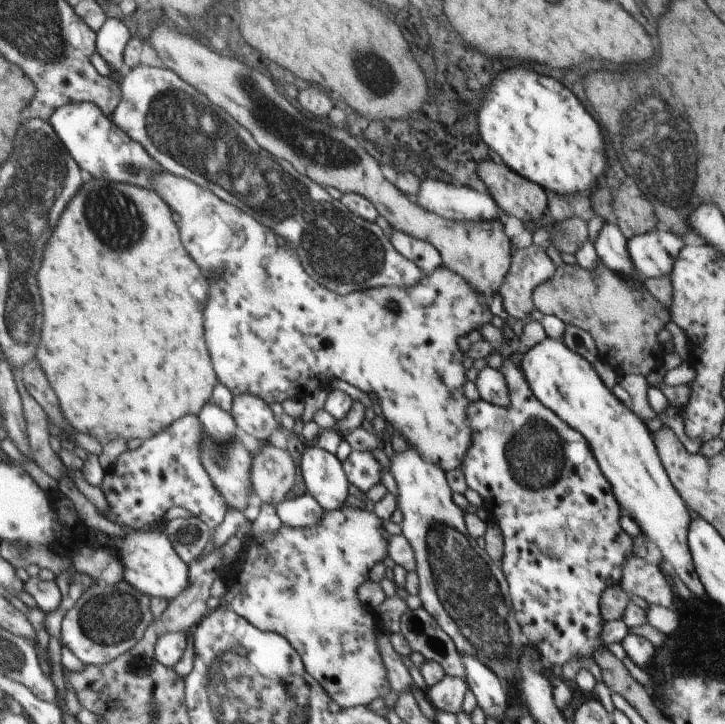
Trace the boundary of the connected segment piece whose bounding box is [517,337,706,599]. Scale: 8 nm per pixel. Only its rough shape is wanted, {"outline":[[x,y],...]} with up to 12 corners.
{"outline":[[546,337],[517,359],[590,444],[618,504],[706,594],[689,508],[652,432],[595,368]]}

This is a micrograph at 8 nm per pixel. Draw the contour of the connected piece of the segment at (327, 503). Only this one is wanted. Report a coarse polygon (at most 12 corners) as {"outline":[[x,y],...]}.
{"outline":[[306,444],[306,492],[324,511],[342,508],[350,481],[336,455]]}

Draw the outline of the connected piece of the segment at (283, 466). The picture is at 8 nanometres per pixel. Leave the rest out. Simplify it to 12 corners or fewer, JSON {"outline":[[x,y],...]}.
{"outline":[[265,443],[253,458],[257,498],[277,505],[296,480],[286,450]]}

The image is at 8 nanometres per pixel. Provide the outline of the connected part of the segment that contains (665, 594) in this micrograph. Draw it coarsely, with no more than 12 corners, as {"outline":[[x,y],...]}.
{"outline":[[632,555],[620,586],[630,598],[674,607],[674,592],[659,565]]}

